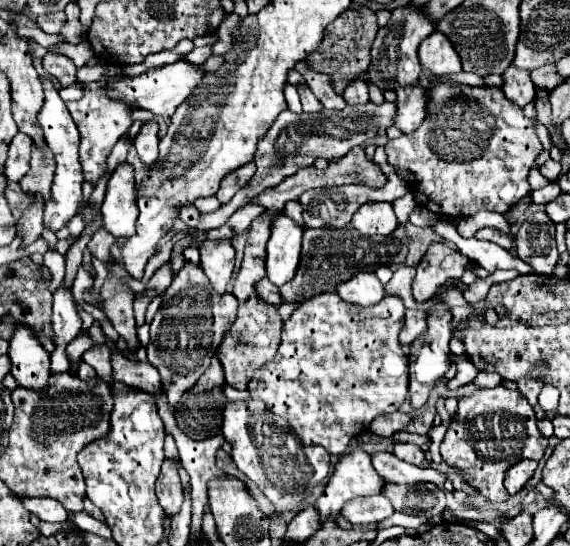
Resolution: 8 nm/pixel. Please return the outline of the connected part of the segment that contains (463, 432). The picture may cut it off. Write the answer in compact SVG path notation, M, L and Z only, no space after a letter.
M499 384L491 390L477 390L467 398L459 398L457 418L445 432L441 442L441 456L447 464L457 466L463 478L481 490L489 500L503 502L509 494L503 490L505 470L523 460L541 460L547 446L537 430L537 420L531 404L519 390L505 388Z

